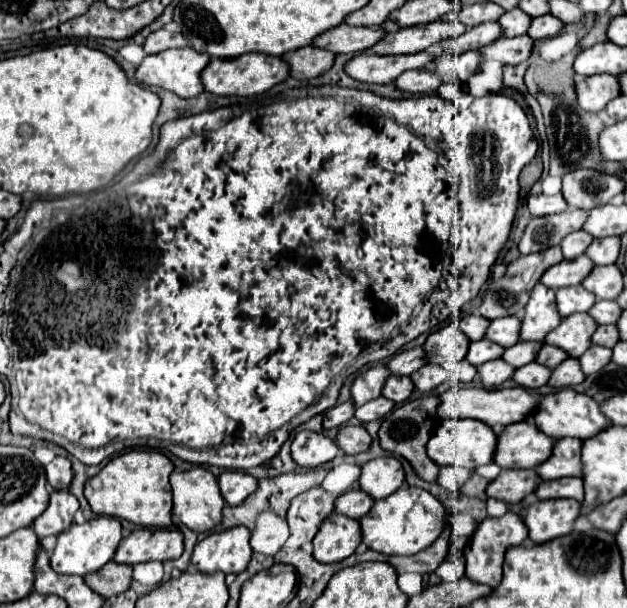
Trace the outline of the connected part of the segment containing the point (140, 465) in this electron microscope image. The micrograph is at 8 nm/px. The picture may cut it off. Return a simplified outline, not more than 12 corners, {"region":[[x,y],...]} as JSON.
{"region":[[114,457],[86,483],[96,515],[170,527],[174,463]]}

